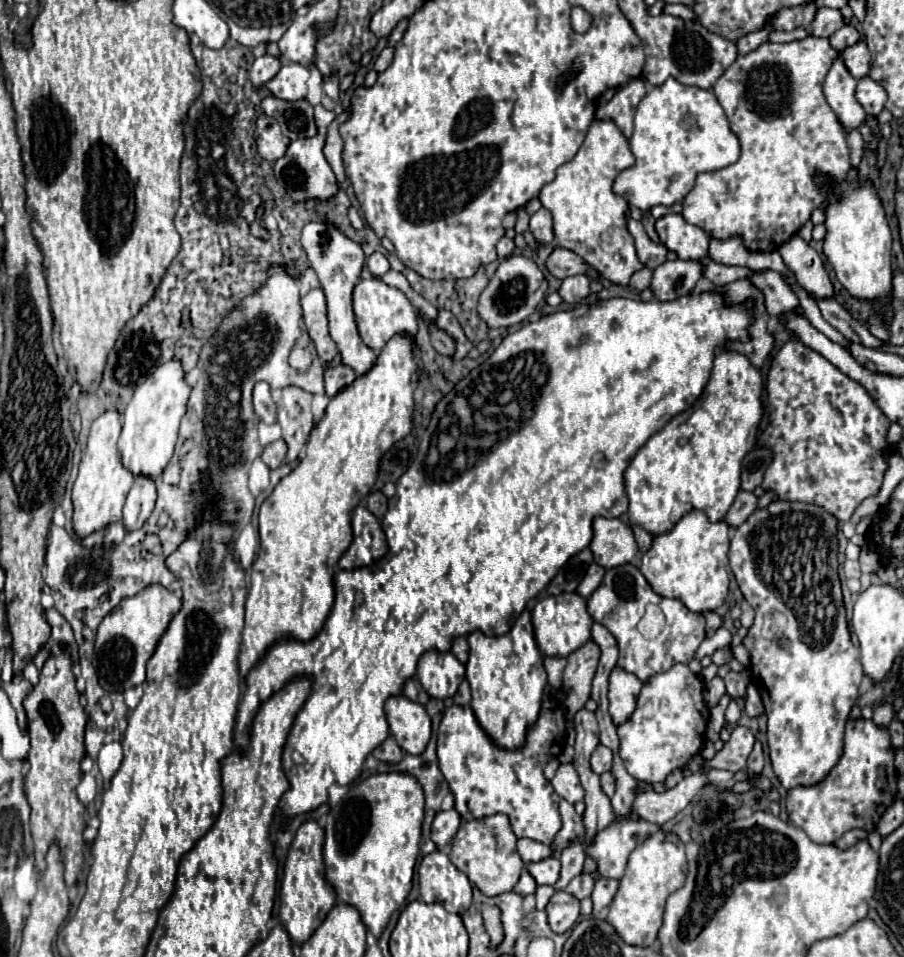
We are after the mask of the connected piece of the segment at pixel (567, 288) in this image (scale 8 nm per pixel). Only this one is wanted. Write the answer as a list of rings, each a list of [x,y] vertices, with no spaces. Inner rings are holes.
[[[584,274],[564,278],[564,282],[562,282],[558,292],[560,292],[560,296],[564,298],[566,304],[578,304],[578,302],[582,302],[584,298],[588,298],[592,294],[590,278],[584,276]]]

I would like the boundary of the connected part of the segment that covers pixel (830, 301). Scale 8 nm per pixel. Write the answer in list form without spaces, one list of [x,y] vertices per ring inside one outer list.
[[[826,298],[826,300],[818,300],[820,312],[824,316],[824,320],[834,326],[844,338],[848,338],[850,342],[860,342],[864,346],[872,346],[878,348],[882,342],[874,342],[874,336],[870,332],[864,332],[864,326],[860,322],[856,322],[850,312],[840,306],[834,298]]]

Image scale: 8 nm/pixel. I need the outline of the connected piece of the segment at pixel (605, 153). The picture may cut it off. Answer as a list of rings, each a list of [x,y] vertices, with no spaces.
[[[594,120],[578,154],[556,170],[556,178],[540,190],[540,202],[554,216],[554,236],[560,248],[568,248],[592,264],[600,276],[628,284],[630,276],[644,268],[638,260],[634,238],[626,228],[628,202],[612,192],[614,178],[634,166],[636,158],[628,140],[612,120]]]

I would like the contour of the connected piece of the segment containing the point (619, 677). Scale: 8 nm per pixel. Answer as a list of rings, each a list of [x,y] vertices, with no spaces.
[[[620,668],[612,670],[610,690],[608,690],[608,700],[610,700],[608,710],[614,720],[614,726],[622,726],[632,716],[640,688],[642,688],[642,682],[634,674],[628,674]]]

